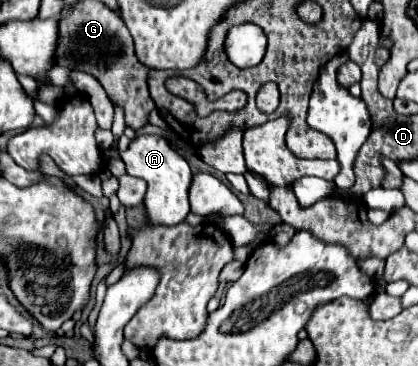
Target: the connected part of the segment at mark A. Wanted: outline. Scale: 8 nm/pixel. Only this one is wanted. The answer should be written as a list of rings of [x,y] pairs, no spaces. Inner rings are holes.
[[[137,136],[125,152],[121,152],[121,160],[125,158],[125,168],[129,176],[141,178],[147,182],[147,194],[143,200],[145,218],[149,228],[157,226],[177,226],[189,214],[189,184],[191,170],[189,164],[163,136]]]

